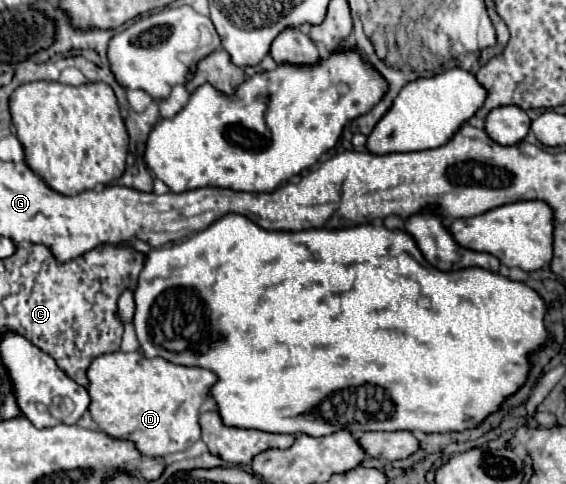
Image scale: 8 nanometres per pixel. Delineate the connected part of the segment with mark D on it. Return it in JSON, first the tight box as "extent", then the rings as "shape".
{"extent":[88,352,216,456],"shape":[[[112,352],[98,356],[88,368],[88,394],[92,398],[90,414],[94,422],[108,436],[128,438],[136,444],[138,452],[144,456],[168,456],[180,450],[188,450],[194,442],[200,440],[200,424],[198,424],[198,408],[210,394],[210,388],[216,382],[216,374],[204,368],[188,368],[172,364],[164,358],[146,358],[142,352]]]}

